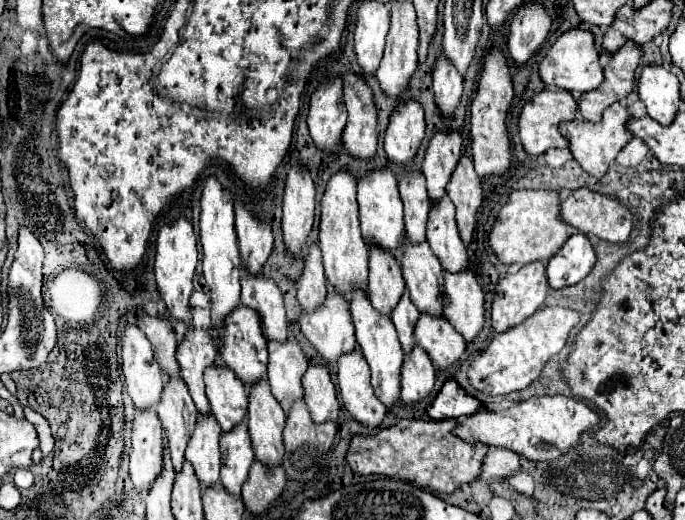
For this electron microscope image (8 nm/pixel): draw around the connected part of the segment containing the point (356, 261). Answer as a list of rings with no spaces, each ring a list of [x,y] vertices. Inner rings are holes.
[[[349,170],[335,172],[325,188],[321,198],[321,232],[319,232],[319,248],[323,252],[325,276],[329,284],[349,298],[355,286],[367,288],[367,262],[369,262],[369,248],[361,238],[359,226],[359,206],[355,200],[355,176]]]

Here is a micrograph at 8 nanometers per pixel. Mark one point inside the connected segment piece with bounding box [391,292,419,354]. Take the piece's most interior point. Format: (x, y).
(404, 315)

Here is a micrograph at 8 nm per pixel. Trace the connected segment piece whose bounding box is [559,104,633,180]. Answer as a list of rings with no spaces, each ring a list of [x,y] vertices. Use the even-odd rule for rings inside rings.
[[[611,104],[611,106],[603,112],[603,120],[597,122],[597,124],[587,122],[587,120],[583,120],[583,118],[573,118],[571,122],[563,122],[563,124],[559,126],[561,134],[567,136],[567,140],[569,140],[569,150],[571,150],[571,154],[573,154],[573,160],[575,160],[589,176],[593,176],[593,178],[597,178],[597,180],[603,178],[605,172],[607,172],[607,168],[609,168],[609,164],[615,160],[617,152],[633,138],[633,136],[629,134],[629,130],[625,128],[627,118],[629,118],[627,108],[623,108],[621,104]]]

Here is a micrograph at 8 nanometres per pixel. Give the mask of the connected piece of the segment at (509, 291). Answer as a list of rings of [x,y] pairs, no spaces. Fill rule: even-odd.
[[[531,262],[527,266],[523,266],[519,272],[515,274],[507,274],[505,278],[501,278],[495,284],[495,298],[491,304],[491,326],[497,334],[509,330],[511,326],[521,324],[523,320],[527,320],[531,314],[535,314],[541,304],[545,302],[549,294],[549,284],[545,278],[545,264],[543,262]]]

